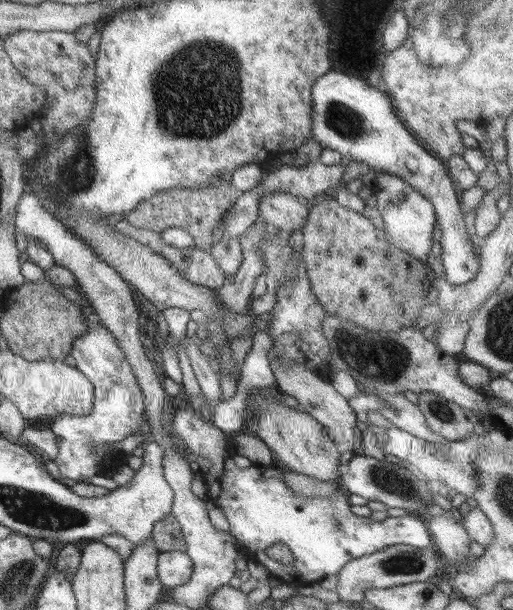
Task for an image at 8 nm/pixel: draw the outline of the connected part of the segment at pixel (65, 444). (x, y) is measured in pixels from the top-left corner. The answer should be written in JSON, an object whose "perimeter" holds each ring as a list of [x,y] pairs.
{"perimeter":[[[101,323],[88,330],[83,337],[73,343],[70,355],[75,358],[75,368],[80,370],[92,383],[94,391],[94,407],[88,415],[57,415],[53,421],[49,422],[49,427],[55,433],[58,444],[58,455],[55,459],[62,478],[71,478],[77,482],[89,483],[89,478],[101,475],[100,471],[112,471],[122,465],[129,465],[126,462],[126,454],[115,447],[117,442],[125,440],[127,436],[139,432],[141,426],[145,426],[145,403],[143,403],[143,393],[137,383],[137,377],[133,373],[133,367],[129,365],[123,349],[119,347],[117,338]]]}

